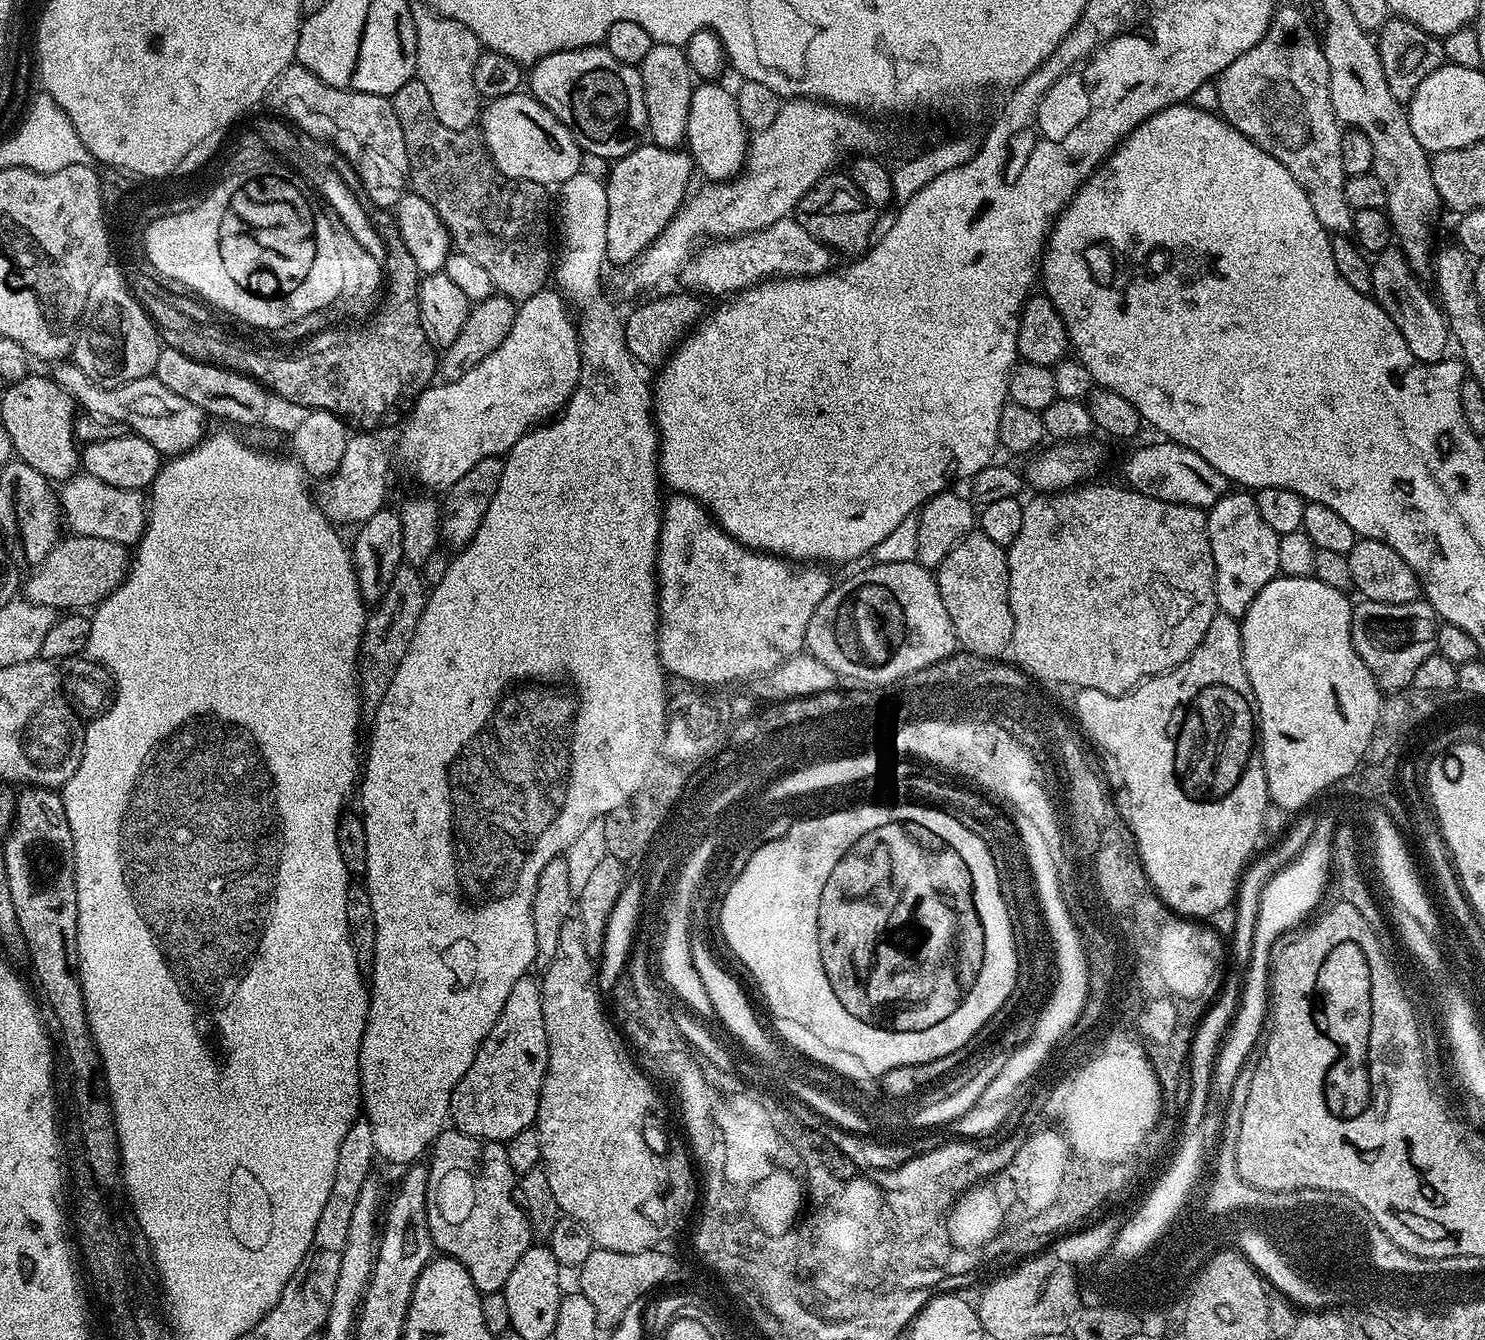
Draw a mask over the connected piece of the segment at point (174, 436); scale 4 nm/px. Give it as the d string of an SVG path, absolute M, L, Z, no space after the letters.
M60 362L50 372L50 379L69 396L83 411L105 416L115 424L127 426L135 435L141 436L150 446L154 446L165 457L171 458L182 452L191 452L206 435L204 420L206 414L198 406L186 402L182 394L166 390L155 375L126 382L122 386L103 388L94 378L90 378L75 362Z

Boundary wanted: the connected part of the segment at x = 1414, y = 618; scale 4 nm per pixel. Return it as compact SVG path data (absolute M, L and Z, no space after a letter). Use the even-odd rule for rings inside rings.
M1361 599L1359 603L1352 609L1350 626L1350 638L1358 658L1366 662L1376 685L1385 693L1407 689L1414 674L1418 674L1418 666L1436 652L1436 611L1423 599L1401 604Z

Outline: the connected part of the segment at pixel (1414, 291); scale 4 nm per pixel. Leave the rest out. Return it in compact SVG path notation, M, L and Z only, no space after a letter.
M1390 246L1386 250L1375 253L1372 270L1372 291L1376 303L1390 314L1394 326L1398 326L1398 334L1406 338L1406 346L1410 346L1410 354L1421 364L1434 364L1445 359L1444 352L1450 348L1450 333L1444 309L1434 299L1433 293L1420 285L1421 277L1408 264L1408 259L1399 247Z

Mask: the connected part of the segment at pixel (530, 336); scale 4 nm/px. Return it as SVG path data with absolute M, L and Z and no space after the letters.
M545 290L517 307L510 334L470 374L430 386L416 400L403 425L400 452L412 472L428 488L447 490L482 458L503 457L538 422L555 417L568 403L580 383L580 334L575 319L568 317L569 305L559 291Z

